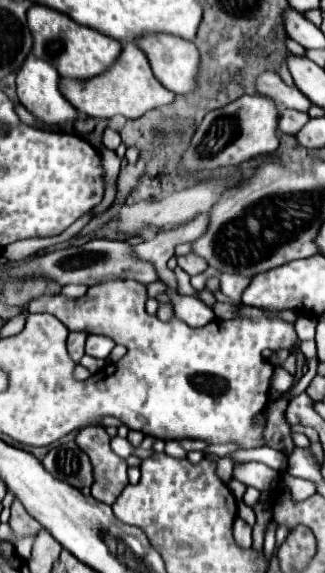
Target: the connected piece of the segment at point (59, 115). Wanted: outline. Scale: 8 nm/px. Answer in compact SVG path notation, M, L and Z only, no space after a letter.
M34 54L24 60L16 76L20 102L46 124L70 122L78 116L72 104L62 96L58 84L58 70L46 64L46 60L38 60Z

